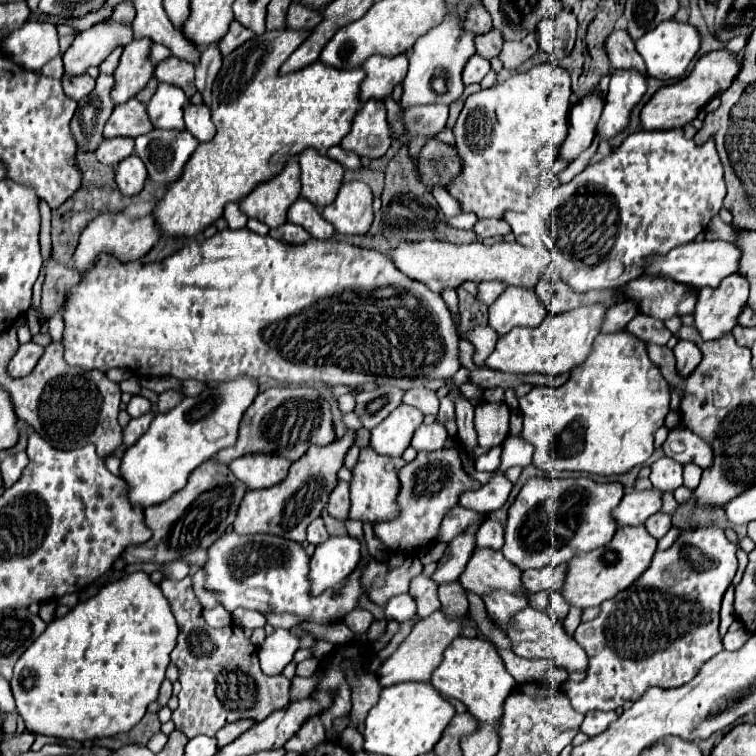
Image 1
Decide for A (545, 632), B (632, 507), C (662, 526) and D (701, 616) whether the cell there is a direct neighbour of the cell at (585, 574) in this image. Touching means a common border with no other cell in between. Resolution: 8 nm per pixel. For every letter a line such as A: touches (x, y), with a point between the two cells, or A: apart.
A: apart
B: touches (630, 525)
C: touches (649, 533)
D: touches (631, 583)

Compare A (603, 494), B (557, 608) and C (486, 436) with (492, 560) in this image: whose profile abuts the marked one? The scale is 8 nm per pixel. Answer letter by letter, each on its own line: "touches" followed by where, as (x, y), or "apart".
A: touches (515, 566)
B: apart
C: apart

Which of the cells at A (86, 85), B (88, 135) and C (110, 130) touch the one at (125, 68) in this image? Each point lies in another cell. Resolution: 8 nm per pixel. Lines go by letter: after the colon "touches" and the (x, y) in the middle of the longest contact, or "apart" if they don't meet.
A: apart
B: touches (112, 90)
C: touches (126, 100)

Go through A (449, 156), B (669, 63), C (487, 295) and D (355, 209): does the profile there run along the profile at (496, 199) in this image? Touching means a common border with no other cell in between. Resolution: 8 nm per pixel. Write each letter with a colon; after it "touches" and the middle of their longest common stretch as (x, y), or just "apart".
A: touches (460, 166)
B: apart
C: apart
D: apart

